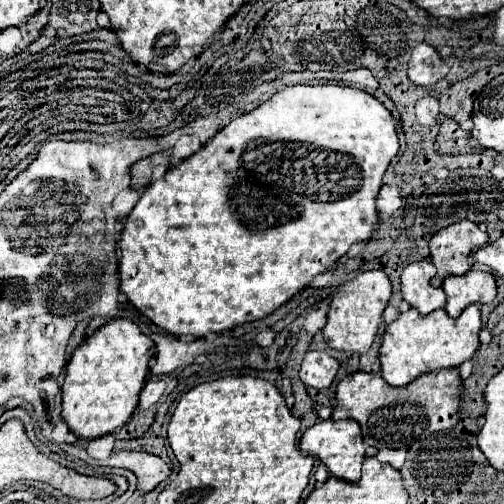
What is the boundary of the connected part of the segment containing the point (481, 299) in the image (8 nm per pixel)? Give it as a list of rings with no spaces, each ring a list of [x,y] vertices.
[[[470,270],[464,276],[450,276],[442,284],[448,302],[446,314],[458,318],[470,304],[490,304],[496,298],[496,280],[490,272]]]

